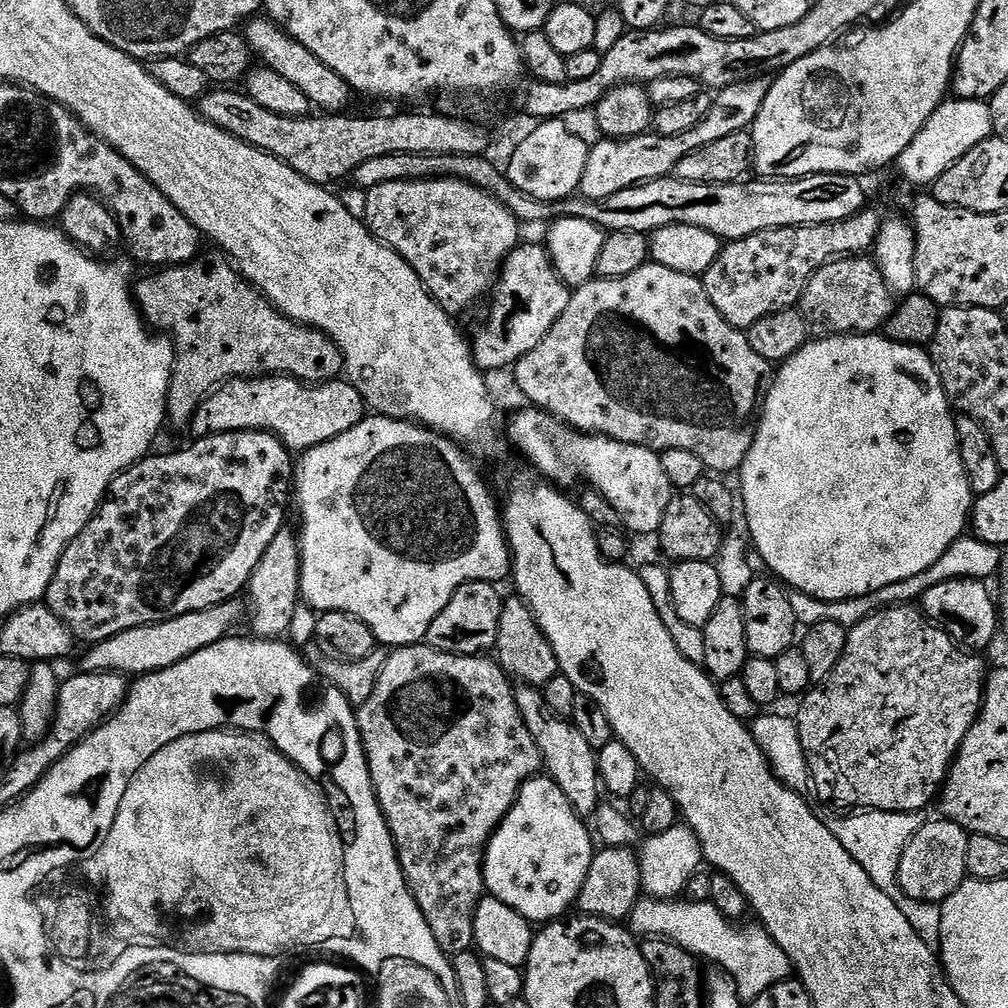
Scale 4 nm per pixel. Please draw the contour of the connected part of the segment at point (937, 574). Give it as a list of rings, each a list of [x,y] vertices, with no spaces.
[[[965,534],[959,536],[930,566],[930,570],[922,570],[922,574],[914,574],[914,578],[906,578],[902,582],[894,582],[894,586],[886,586],[882,590],[872,592],[869,596],[859,596],[849,600],[819,600],[813,596],[807,596],[805,592],[795,590],[788,592],[790,606],[794,606],[794,618],[797,625],[807,626],[818,622],[838,622],[844,628],[852,628],[858,622],[862,622],[872,612],[877,612],[880,608],[890,608],[893,604],[911,605],[919,601],[920,597],[930,590],[930,586],[938,586],[938,582],[950,582],[951,580],[983,580],[991,581],[1000,571],[1001,549],[990,542],[982,542],[975,534]]]

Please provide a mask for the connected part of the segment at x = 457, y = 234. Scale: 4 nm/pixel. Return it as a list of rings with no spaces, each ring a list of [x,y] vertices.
[[[437,178],[434,180],[395,180],[382,182],[382,186],[367,189],[366,221],[369,232],[393,248],[406,263],[412,267],[414,274],[424,283],[424,289],[438,302],[443,312],[453,318],[460,318],[467,308],[472,308],[480,299],[493,291],[496,278],[504,259],[521,243],[521,221],[506,210],[506,206],[489,192],[483,192],[478,186],[468,184],[465,180]]]

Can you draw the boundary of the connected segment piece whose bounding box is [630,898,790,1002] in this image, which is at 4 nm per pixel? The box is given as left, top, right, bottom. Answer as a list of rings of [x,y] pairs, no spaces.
[[[641,898],[632,907],[630,917],[631,931],[637,937],[669,940],[682,946],[682,950],[695,956],[697,961],[709,960],[717,964],[720,967],[717,969],[735,985],[737,996],[744,1002],[759,1001],[768,989],[785,983],[790,976],[788,959],[778,942],[774,942],[774,938],[770,938],[768,931],[759,923],[751,923],[734,926],[733,921],[724,917],[711,902],[690,902],[683,898]]]

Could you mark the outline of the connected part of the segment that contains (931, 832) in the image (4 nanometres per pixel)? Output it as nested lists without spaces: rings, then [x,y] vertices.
[[[937,818],[921,823],[920,829],[910,838],[902,860],[898,866],[900,890],[910,899],[924,900],[926,903],[939,905],[968,876],[966,870],[966,846],[969,833],[952,820]]]

